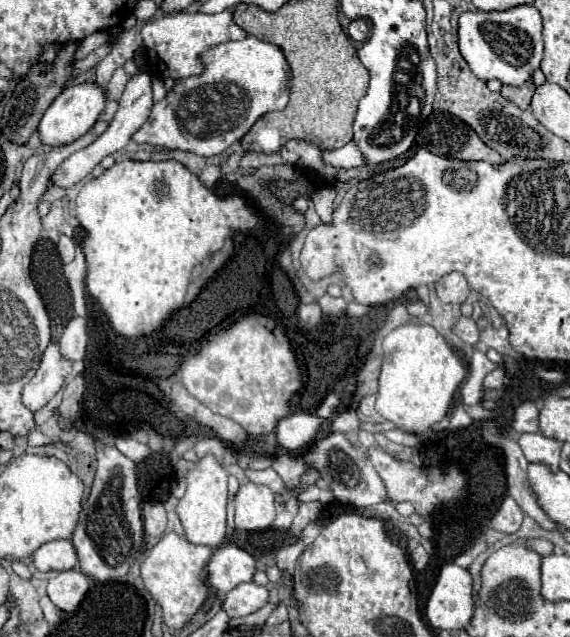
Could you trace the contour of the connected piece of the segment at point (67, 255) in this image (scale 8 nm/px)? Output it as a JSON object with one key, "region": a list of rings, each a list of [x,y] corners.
{"region":[[[60,236],[58,252],[60,252],[60,258],[62,258],[64,264],[72,262],[72,260],[74,260],[74,252],[76,252],[76,250],[74,250],[74,242],[72,242],[70,238],[66,238],[66,236]]]}

